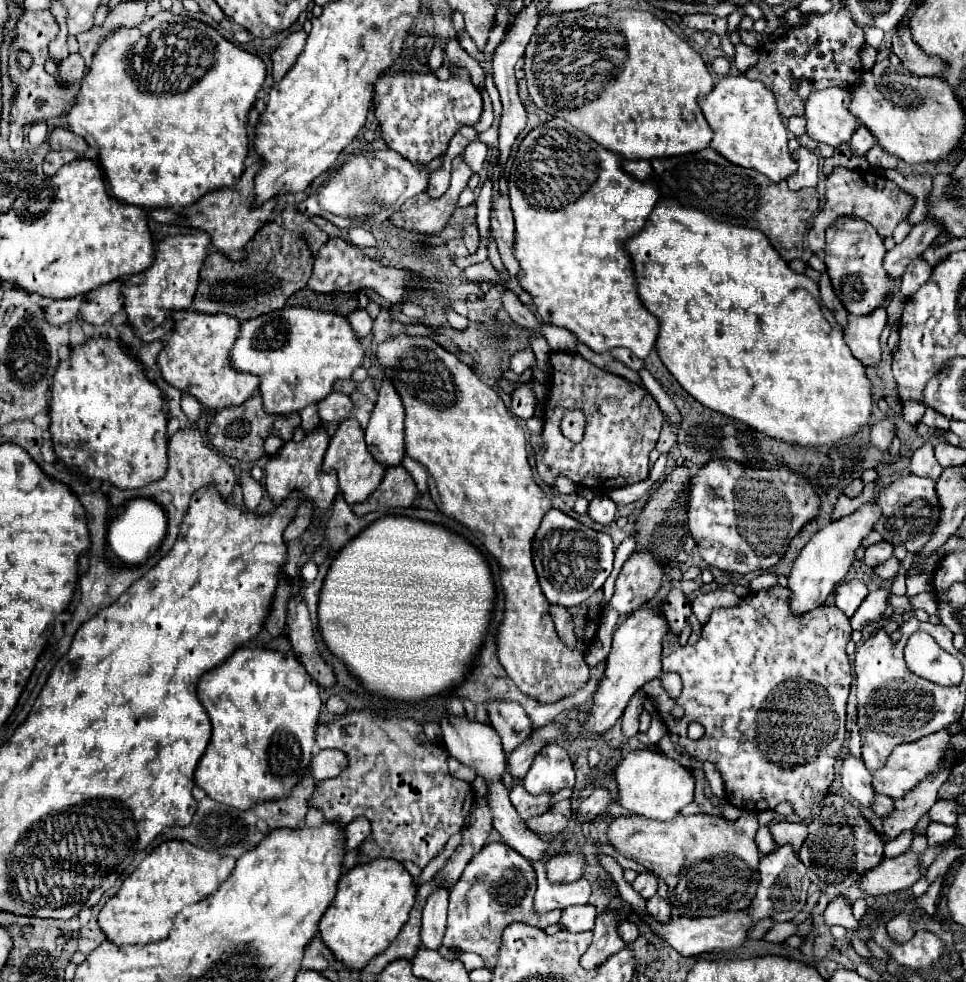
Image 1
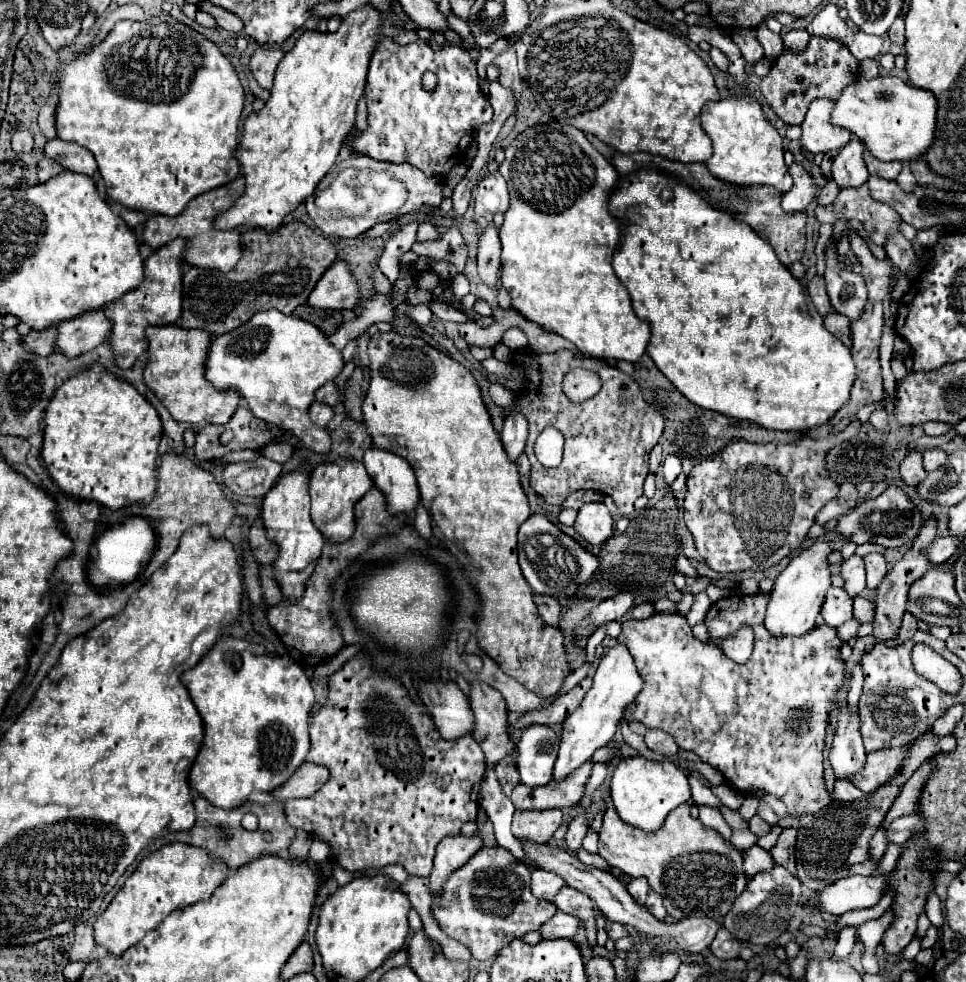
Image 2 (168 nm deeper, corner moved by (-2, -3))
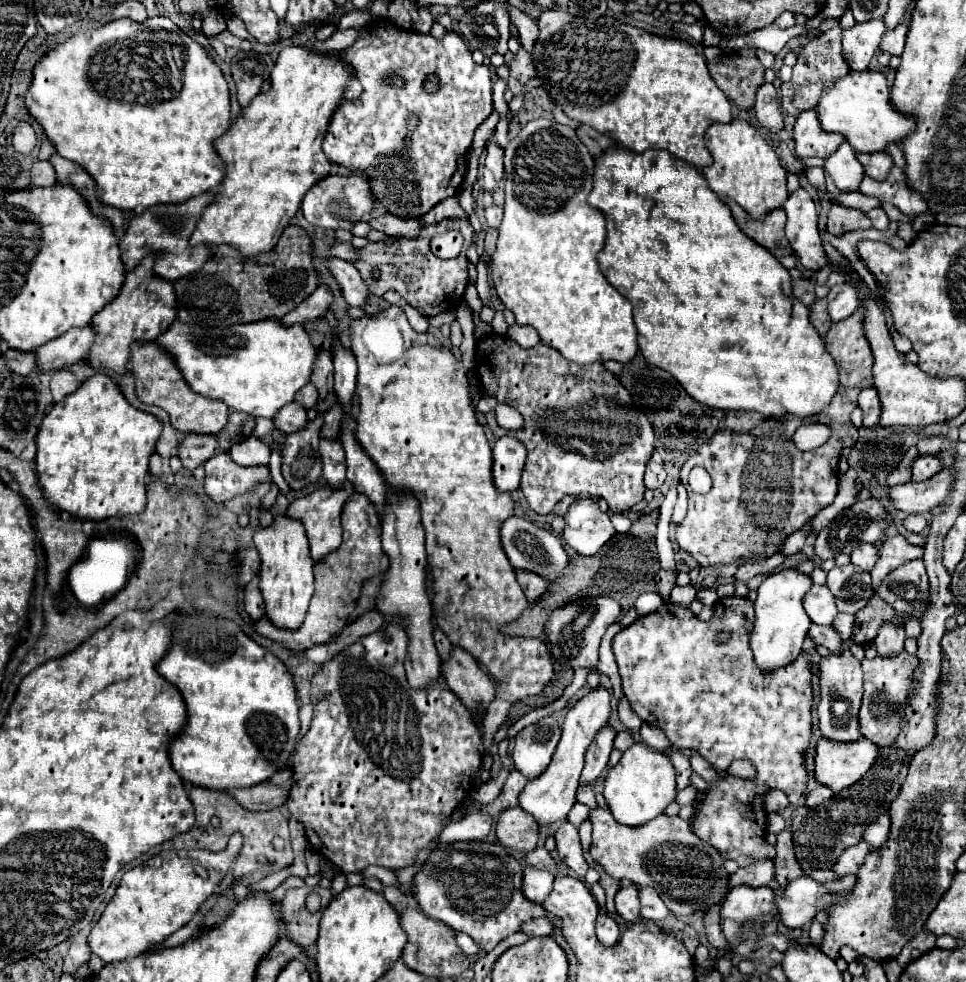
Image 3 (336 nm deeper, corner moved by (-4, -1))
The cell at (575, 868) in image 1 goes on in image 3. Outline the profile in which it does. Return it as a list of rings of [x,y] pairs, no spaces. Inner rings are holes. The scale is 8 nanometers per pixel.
[[[525,868],[523,870],[523,896],[529,902],[543,904],[549,896],[549,890],[553,886],[553,876],[547,870],[537,868]]]

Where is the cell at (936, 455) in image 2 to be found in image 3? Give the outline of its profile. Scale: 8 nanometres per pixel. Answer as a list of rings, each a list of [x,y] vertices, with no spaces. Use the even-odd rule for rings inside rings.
[[[919,456],[913,462],[911,482],[925,482],[925,480],[933,478],[939,470],[941,470],[941,466],[939,466],[939,458],[937,456]]]

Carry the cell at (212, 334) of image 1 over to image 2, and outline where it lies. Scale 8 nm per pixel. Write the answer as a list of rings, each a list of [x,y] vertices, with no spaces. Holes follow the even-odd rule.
[[[165,324],[165,326],[149,326],[147,328],[149,340],[149,362],[145,368],[145,382],[147,386],[159,396],[159,400],[167,406],[167,410],[179,422],[211,422],[211,424],[225,424],[235,414],[237,406],[241,404],[241,396],[233,390],[217,390],[205,378],[205,362],[209,356],[209,348],[213,342],[213,334],[205,330],[191,330],[179,324]]]

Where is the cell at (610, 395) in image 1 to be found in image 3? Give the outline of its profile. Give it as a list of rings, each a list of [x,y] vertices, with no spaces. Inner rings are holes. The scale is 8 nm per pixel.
[[[489,334],[475,346],[475,364],[483,396],[493,396],[499,404],[511,402],[523,416],[523,426],[517,430],[505,430],[495,420],[495,410],[485,414],[487,426],[495,438],[509,434],[527,448],[527,462],[521,476],[521,492],[525,494],[529,508],[537,514],[551,514],[553,506],[563,496],[597,496],[605,498],[609,512],[629,512],[639,500],[643,500],[645,464],[653,454],[653,426],[645,414],[631,406],[631,396],[617,382],[617,378],[593,362],[579,366],[567,362],[555,348],[537,344],[535,348],[521,348],[515,340]],[[559,412],[565,414],[569,426],[569,446],[563,446],[557,436],[541,432],[539,424],[557,420]],[[613,430],[635,430],[635,434],[623,434],[621,442],[627,442],[613,456]]]

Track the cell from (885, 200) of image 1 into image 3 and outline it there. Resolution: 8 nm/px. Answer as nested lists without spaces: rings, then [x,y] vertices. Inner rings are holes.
[[[833,204],[829,214],[827,214],[827,232],[833,236],[841,236],[849,230],[857,228],[871,228],[871,220],[867,218],[865,212],[845,208],[839,204]]]

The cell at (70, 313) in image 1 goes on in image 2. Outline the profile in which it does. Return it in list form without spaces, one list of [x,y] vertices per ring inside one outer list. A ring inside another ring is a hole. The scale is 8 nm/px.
[[[53,324],[53,328],[49,326],[47,330],[31,330],[23,340],[25,340],[25,346],[31,350],[31,352],[37,352],[41,356],[47,356],[49,352],[55,350],[55,340],[57,340],[57,324]]]

